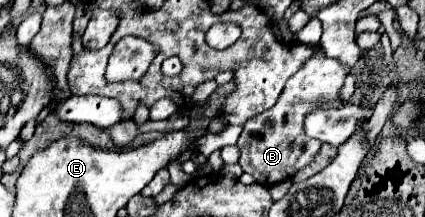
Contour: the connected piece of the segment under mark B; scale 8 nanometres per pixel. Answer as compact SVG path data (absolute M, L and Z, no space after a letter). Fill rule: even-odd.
M314 52L284 86L284 92L274 108L250 118L244 124L244 130L238 140L240 148L240 166L244 172L252 174L260 184L274 186L282 180L290 180L298 170L308 166L318 154L322 142L312 140L304 134L304 116L318 108L320 102L338 100L338 92L344 84L344 78L350 74L350 68L344 68L340 60L324 56L324 52Z

